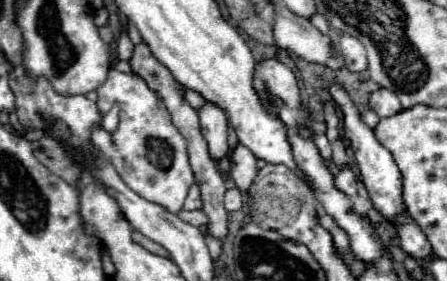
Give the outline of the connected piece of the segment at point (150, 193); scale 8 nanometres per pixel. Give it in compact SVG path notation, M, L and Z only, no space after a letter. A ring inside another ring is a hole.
M110 69L106 83L96 93L96 105L100 113L108 113L114 103L120 107L120 123L116 131L106 131L106 139L92 139L94 147L98 147L98 151L110 163L114 163L118 175L130 189L144 199L162 205L170 213L178 213L184 205L190 185L194 183L194 173L188 163L186 141L170 121L170 113L162 99L146 85L144 79L116 69ZM148 161L156 167L162 167L164 173L148 173Z

